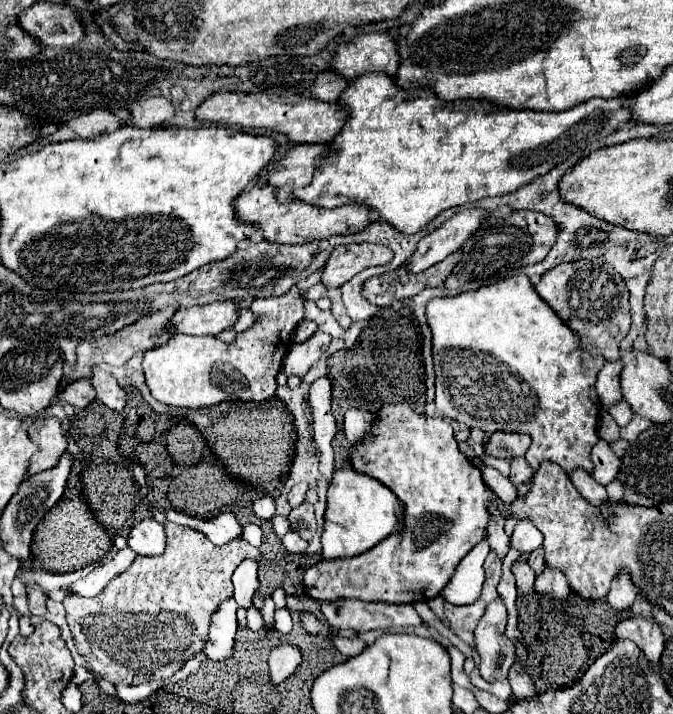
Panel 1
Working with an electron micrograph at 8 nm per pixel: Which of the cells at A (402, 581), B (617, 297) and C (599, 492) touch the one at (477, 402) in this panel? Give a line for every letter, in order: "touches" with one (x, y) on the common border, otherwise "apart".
A: touches (444, 417)
B: touches (568, 325)
C: touches (582, 469)

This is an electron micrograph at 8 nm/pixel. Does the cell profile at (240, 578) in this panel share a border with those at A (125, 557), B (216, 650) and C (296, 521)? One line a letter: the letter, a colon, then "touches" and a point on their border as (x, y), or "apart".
A: apart
B: touches (235, 601)
C: apart

